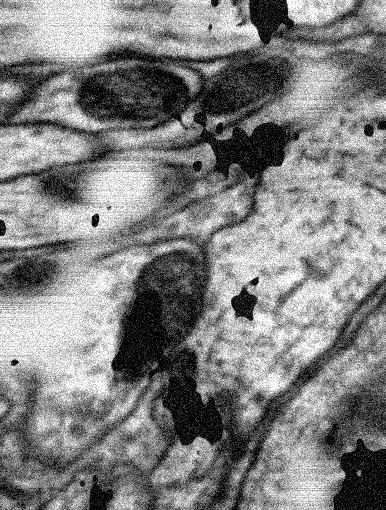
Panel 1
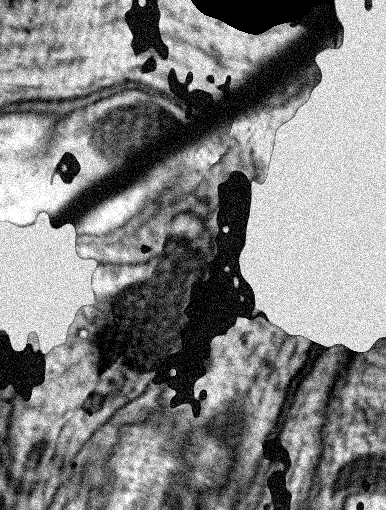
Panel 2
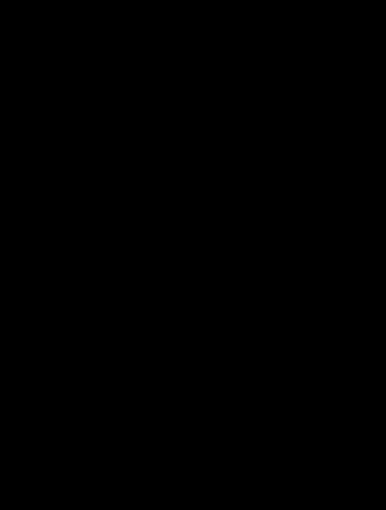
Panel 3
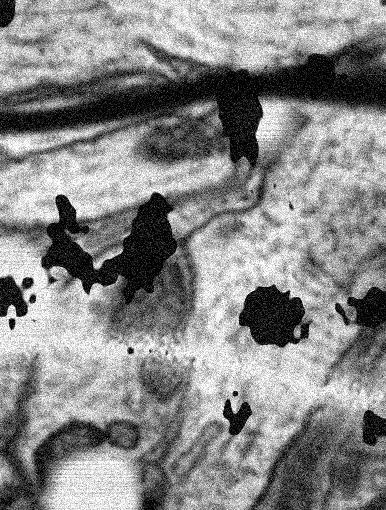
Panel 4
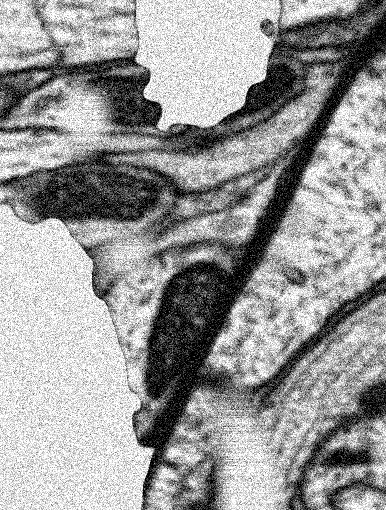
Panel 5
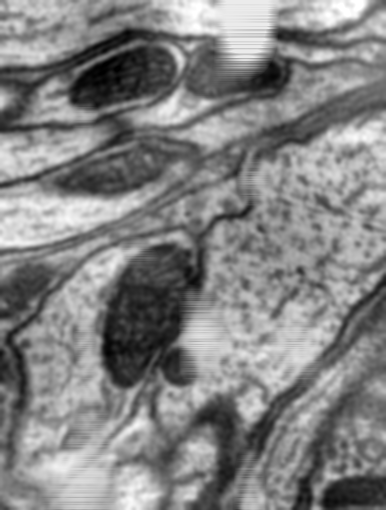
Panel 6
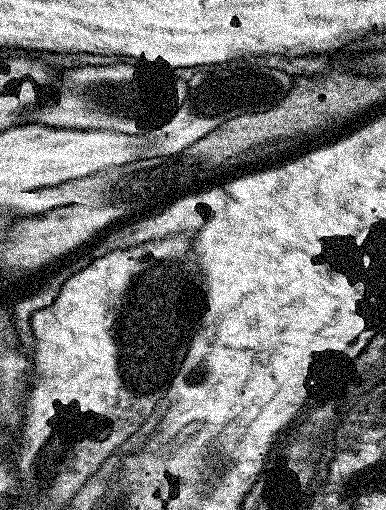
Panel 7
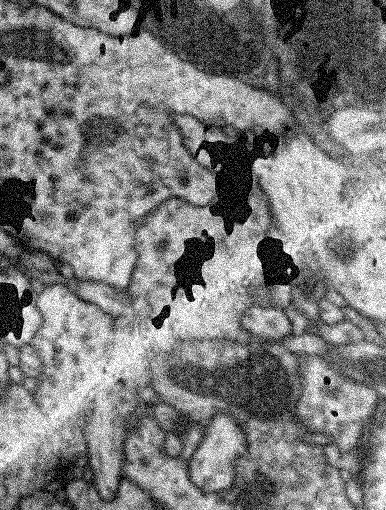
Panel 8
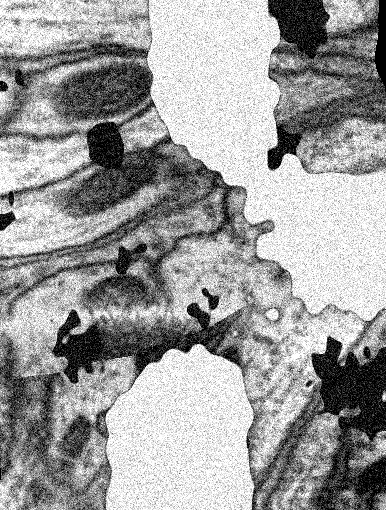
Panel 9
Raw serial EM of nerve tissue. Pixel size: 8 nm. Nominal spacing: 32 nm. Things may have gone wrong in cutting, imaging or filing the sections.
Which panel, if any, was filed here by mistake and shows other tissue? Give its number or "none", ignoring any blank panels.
8

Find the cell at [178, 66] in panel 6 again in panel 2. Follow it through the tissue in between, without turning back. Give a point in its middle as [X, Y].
[129, 131]

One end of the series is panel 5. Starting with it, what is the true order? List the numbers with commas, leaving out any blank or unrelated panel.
5, 1, 6, 2, 9, 7, 4

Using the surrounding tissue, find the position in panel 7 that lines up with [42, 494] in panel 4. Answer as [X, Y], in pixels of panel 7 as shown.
[37, 502]

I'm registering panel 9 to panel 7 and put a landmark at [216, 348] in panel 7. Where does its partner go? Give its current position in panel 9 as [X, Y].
[246, 338]

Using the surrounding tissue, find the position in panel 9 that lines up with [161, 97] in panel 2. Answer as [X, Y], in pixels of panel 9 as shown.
[137, 55]

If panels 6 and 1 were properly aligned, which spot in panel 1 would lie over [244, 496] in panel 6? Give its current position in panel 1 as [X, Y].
[241, 502]

